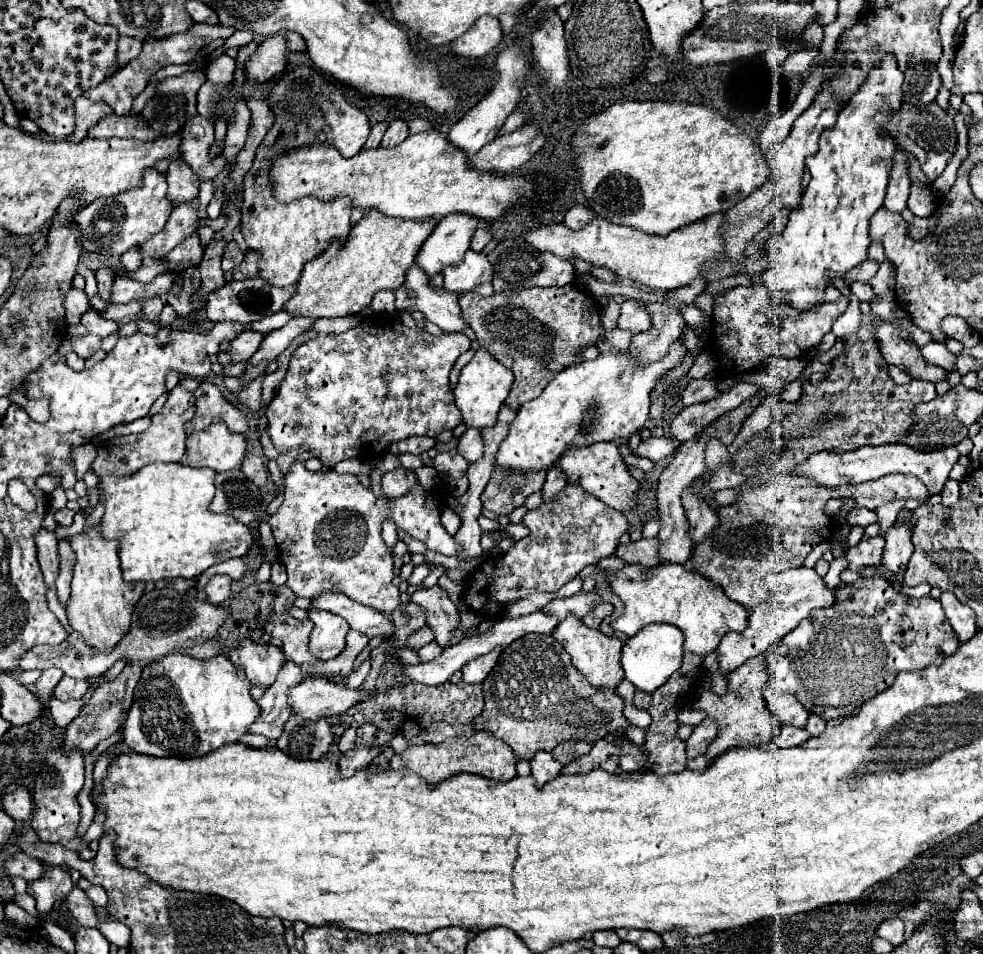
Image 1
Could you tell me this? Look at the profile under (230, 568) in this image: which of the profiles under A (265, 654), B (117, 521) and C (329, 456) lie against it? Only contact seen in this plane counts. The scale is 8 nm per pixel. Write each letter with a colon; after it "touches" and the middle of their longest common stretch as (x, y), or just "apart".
A: apart
B: touches (221, 562)
C: apart

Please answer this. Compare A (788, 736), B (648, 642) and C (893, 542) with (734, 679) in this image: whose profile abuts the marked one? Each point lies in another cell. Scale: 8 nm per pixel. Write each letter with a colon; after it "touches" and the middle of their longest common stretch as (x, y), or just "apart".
A: touches (775, 732)
B: apart
C: apart

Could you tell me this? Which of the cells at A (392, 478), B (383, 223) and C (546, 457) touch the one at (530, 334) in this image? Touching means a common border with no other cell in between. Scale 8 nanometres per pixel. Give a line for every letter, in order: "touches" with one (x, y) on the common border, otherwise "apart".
A: apart
B: apart
C: touches (548, 383)

